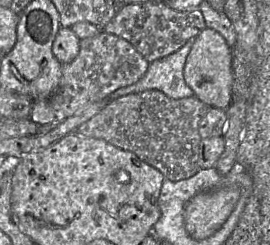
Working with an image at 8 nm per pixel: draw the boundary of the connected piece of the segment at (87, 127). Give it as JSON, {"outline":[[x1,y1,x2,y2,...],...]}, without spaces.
{"outline":[[145,90,110,101,98,114,82,123,76,133,104,141,122,150,134,153,141,161,160,171,166,179,180,181,194,176,201,170,199,148,202,138,199,122,211,107,192,95,183,99,171,99,158,90]]}

